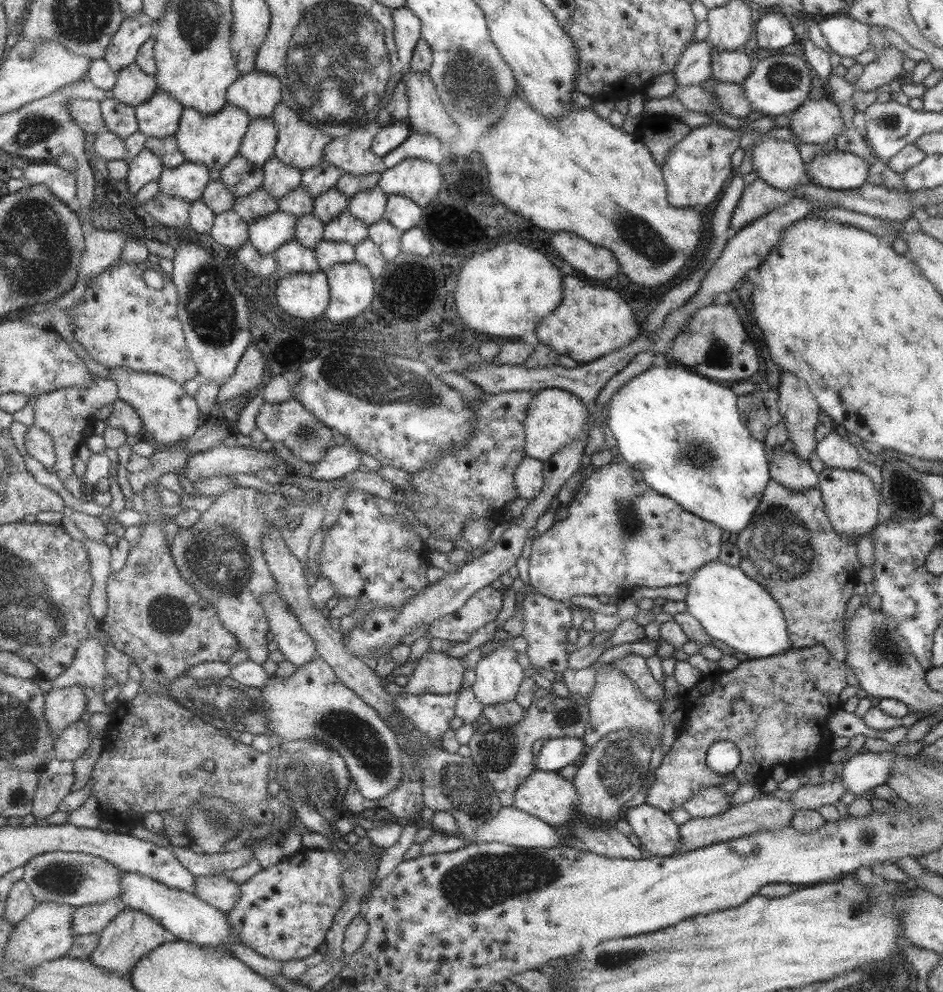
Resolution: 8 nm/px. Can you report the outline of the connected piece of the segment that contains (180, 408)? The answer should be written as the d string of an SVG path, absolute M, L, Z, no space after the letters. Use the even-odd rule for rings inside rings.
M115 367L109 370L110 378L118 384L120 398L140 412L144 424L142 436L152 445L157 445L161 449L179 445L205 421L196 398L187 394L183 383L179 384L174 378L152 372L137 372L131 367Z

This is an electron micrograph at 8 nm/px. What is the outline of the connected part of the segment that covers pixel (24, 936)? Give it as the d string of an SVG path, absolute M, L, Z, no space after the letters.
M40 902L35 907L35 910L32 910L25 919L16 925L16 929L11 935L9 946L6 948L4 962L9 959L16 962L20 969L28 971L40 964L69 956L77 937L74 933L75 910L75 907L69 906L69 904L61 904L61 902Z

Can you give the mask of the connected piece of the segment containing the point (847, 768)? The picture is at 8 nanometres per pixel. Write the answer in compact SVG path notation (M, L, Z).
M893 752L890 753L857 753L843 762L843 771L841 772L840 781L847 792L851 792L856 797L867 791L871 791L878 784L884 784L885 779L891 770L893 764Z

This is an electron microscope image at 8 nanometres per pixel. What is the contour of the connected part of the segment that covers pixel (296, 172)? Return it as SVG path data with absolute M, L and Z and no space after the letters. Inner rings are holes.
M273 157L265 164L265 182L262 189L265 189L273 198L281 200L292 190L301 187L302 172L299 168L287 166L279 158Z

